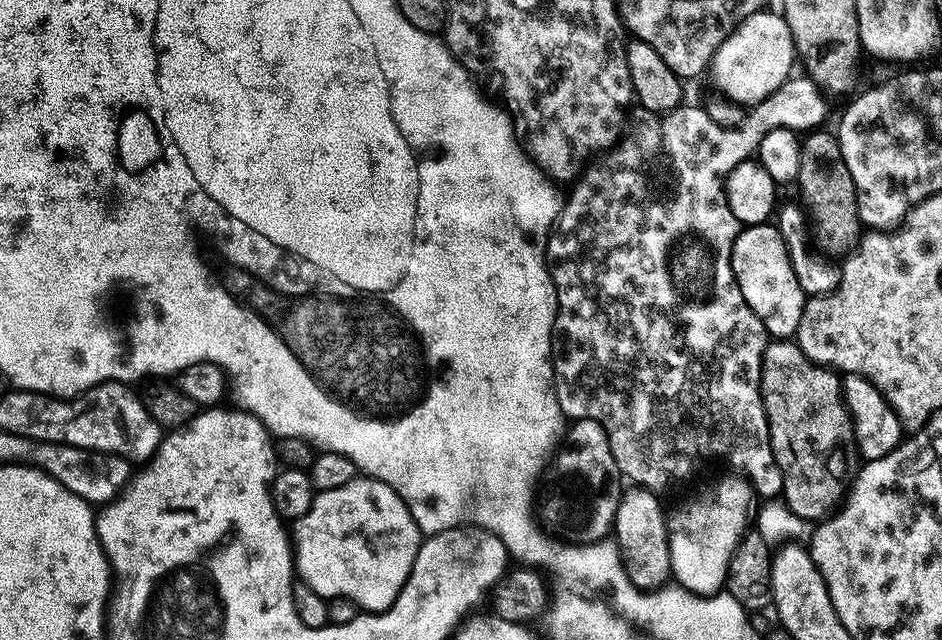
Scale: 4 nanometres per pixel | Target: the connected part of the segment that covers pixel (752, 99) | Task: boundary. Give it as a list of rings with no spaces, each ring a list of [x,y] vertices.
[[[772,11],[755,12],[739,21],[712,59],[710,76],[716,79],[719,91],[738,105],[751,106],[774,94],[793,75],[792,67],[798,64],[790,26],[786,26],[779,11]]]

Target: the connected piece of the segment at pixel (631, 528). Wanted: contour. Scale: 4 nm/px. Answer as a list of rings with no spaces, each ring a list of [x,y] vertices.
[[[629,487],[621,495],[616,515],[614,544],[617,549],[621,548],[620,560],[624,563],[625,574],[628,575],[625,576],[627,583],[641,590],[662,589],[673,579],[668,522],[660,500],[661,497],[655,492]]]

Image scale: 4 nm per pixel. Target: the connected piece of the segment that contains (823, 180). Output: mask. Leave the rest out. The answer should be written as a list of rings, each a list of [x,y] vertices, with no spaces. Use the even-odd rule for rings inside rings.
[[[809,131],[801,139],[800,161],[795,183],[800,184],[800,192],[808,203],[806,208],[810,213],[815,235],[817,232],[827,248],[825,251],[829,257],[840,258],[855,248],[856,241],[862,235],[862,225],[858,214],[854,178],[850,178],[850,170],[846,170],[839,139],[833,133],[831,136],[830,133],[824,131]]]

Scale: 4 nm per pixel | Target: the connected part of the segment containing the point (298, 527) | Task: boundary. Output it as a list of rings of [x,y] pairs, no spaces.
[[[358,474],[350,482],[346,482],[346,486],[334,486],[334,490],[317,492],[316,497],[312,500],[310,510],[306,510],[306,514],[302,514],[302,518],[298,518],[291,525],[290,539],[294,545],[295,575],[299,577],[303,583],[308,584],[310,590],[314,590],[318,595],[325,598],[331,598],[333,596],[350,598],[356,604],[357,609],[371,614],[374,612],[384,612],[398,598],[398,594],[402,590],[406,578],[410,578],[410,570],[414,566],[414,558],[418,558],[418,550],[422,543],[422,533],[420,527],[414,522],[414,518],[410,514],[406,502],[395,490],[390,486],[386,486],[386,482],[375,480],[372,476]]]

